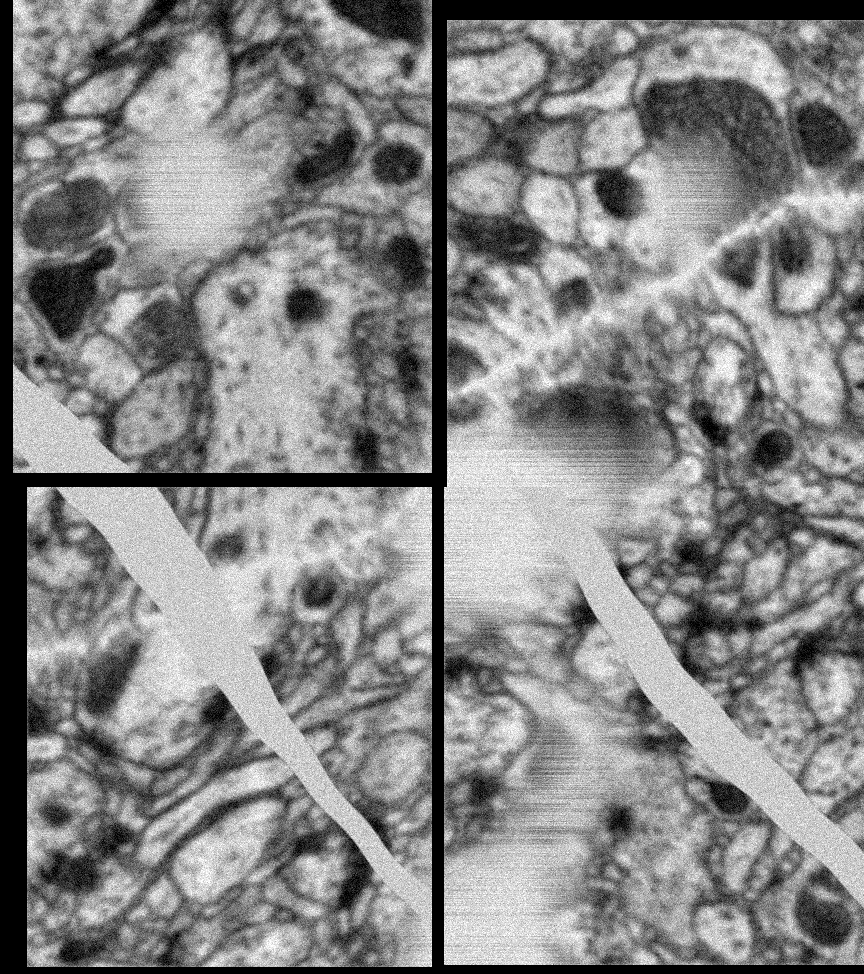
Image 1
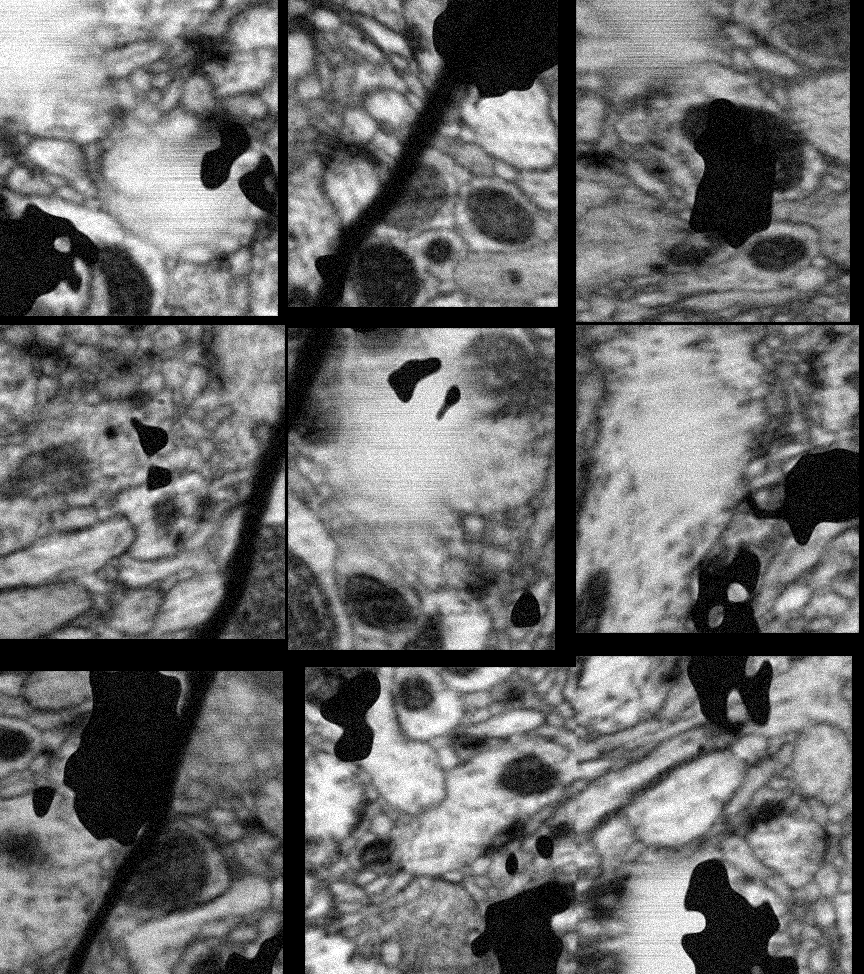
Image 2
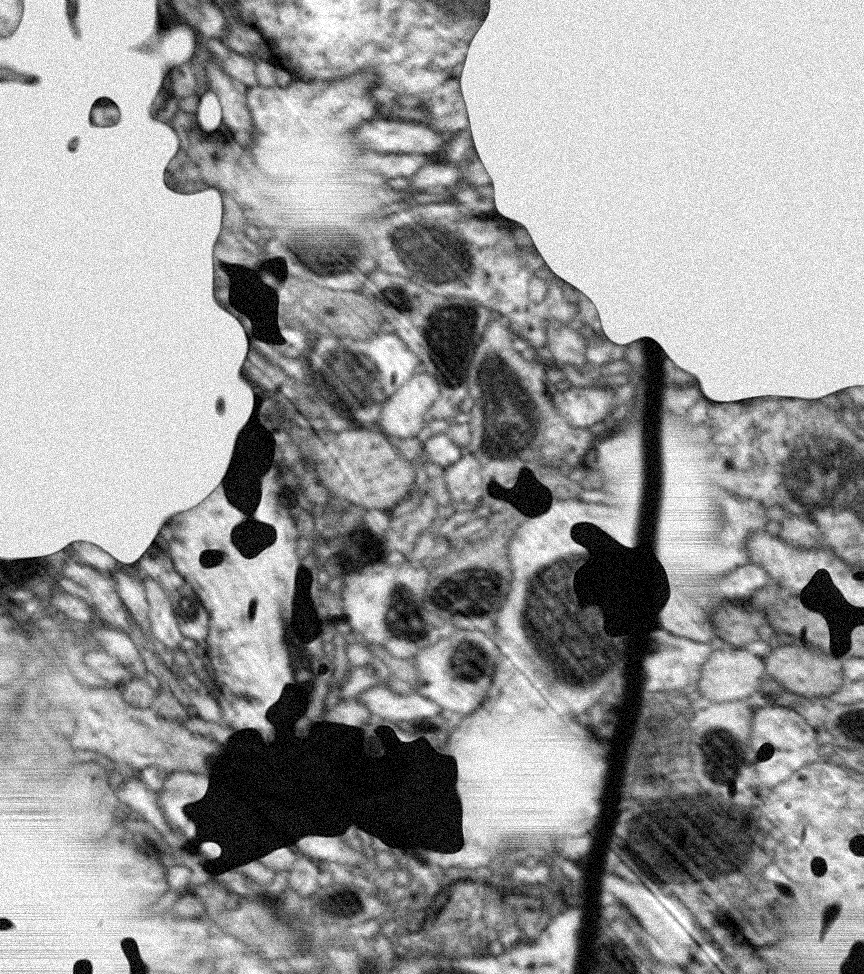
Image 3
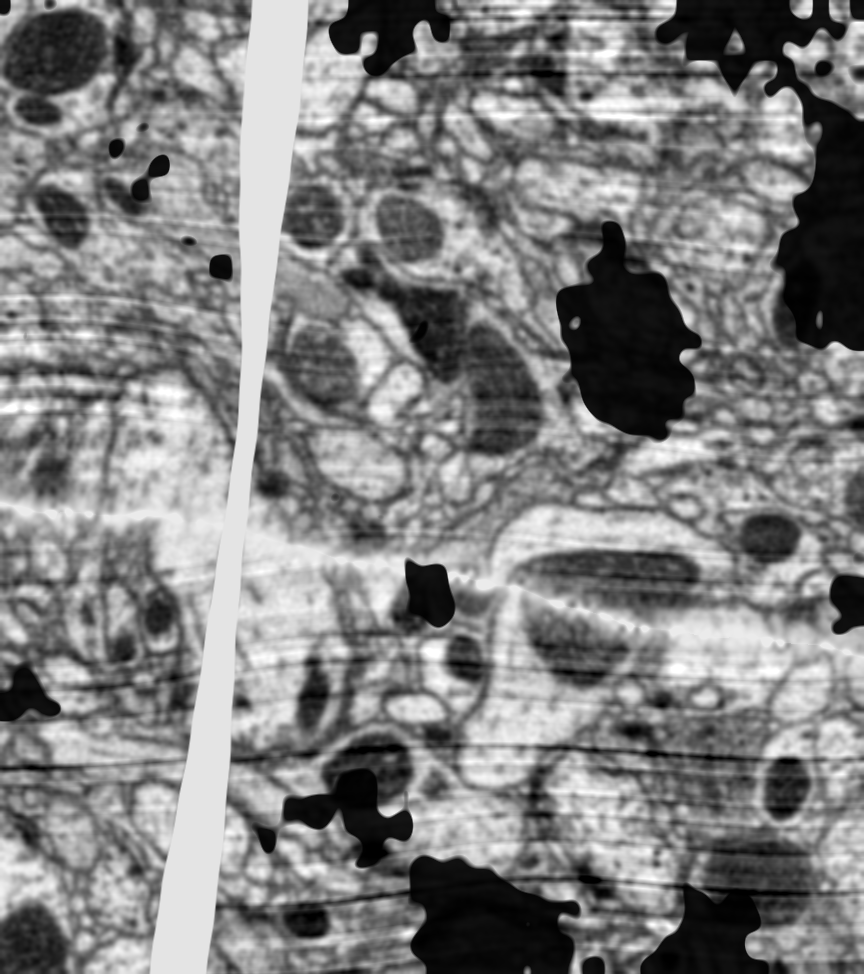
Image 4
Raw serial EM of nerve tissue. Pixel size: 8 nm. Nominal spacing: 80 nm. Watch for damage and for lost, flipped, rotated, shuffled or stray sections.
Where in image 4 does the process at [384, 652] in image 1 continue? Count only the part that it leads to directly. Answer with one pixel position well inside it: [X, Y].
[69, 671]

